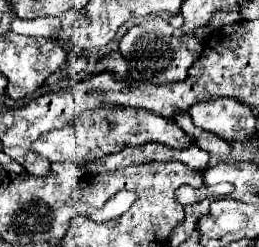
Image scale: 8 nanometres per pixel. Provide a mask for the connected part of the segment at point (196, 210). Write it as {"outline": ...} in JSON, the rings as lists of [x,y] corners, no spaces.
{"outline":[[[204,199],[204,201],[200,201],[200,203],[194,203],[192,207],[186,207],[186,215],[192,215],[192,227],[198,223],[200,217],[208,215],[208,209],[210,209],[210,203],[212,203],[212,201],[214,201],[214,199]]]}

